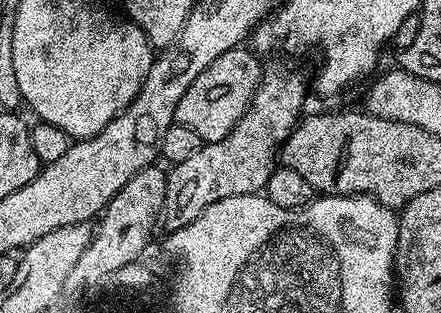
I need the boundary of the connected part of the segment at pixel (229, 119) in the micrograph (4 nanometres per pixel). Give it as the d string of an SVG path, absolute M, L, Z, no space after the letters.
M240 45L221 53L221 57L217 57L217 61L206 67L197 81L185 89L181 101L177 101L175 122L185 125L185 129L193 129L193 133L197 133L204 143L224 139L251 106L251 98L255 96L261 78L261 59L254 50L246 51L245 48Z

